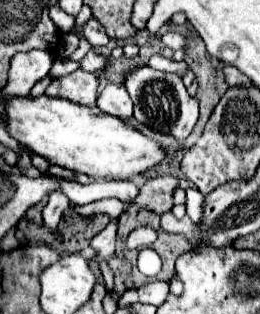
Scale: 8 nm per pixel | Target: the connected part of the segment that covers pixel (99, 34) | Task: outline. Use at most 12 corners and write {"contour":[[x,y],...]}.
{"contour":[[91,17],[71,33],[83,35],[93,47],[110,40],[101,23]]}

